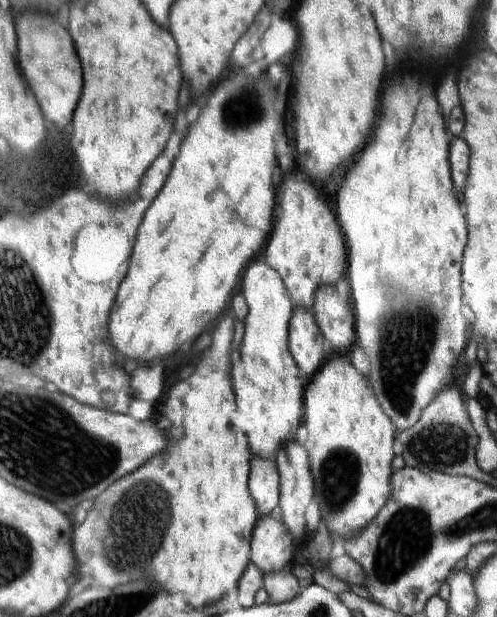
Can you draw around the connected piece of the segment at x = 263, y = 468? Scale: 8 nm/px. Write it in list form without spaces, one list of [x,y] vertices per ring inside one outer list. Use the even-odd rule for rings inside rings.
[[[252,457],[248,489],[251,499],[255,501],[258,517],[277,512],[280,497],[280,477],[273,460]]]

